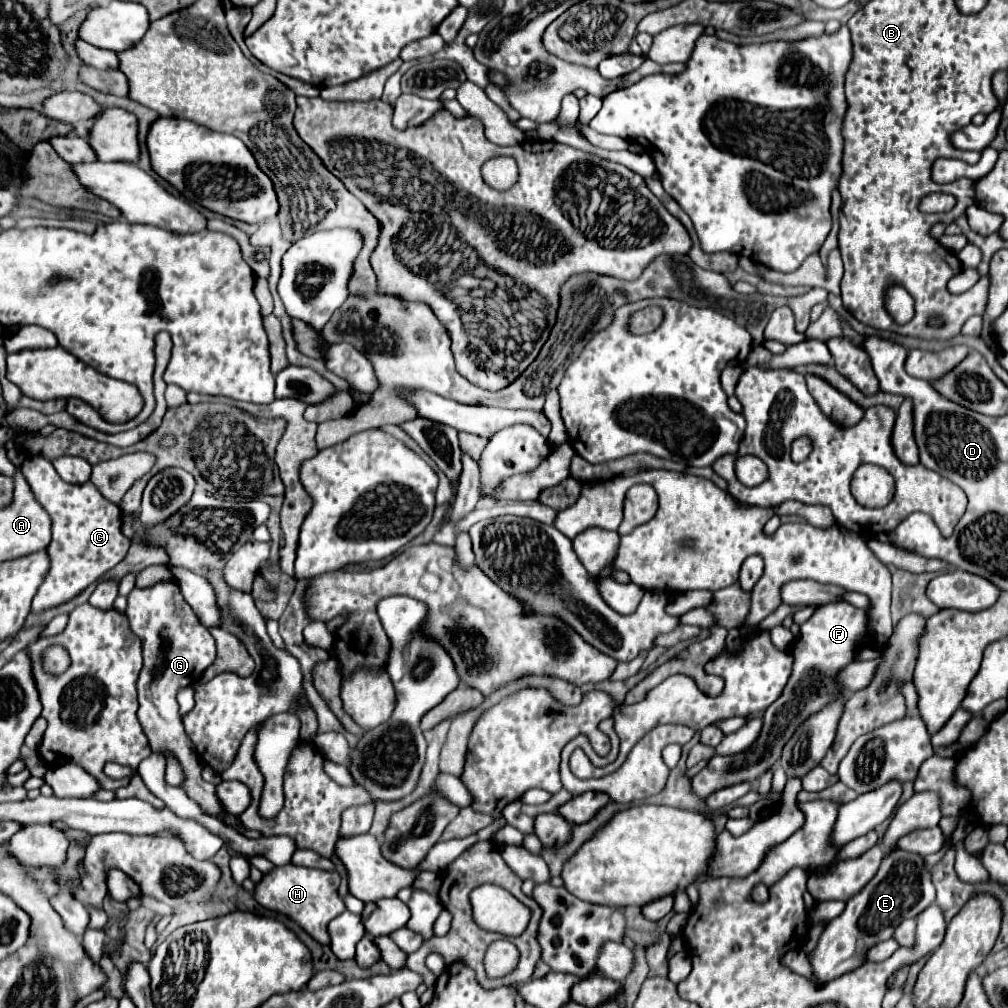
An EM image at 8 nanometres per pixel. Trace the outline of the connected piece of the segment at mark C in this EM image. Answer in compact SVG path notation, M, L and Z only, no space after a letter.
M41 456L27 458L21 464L21 472L31 486L35 500L49 514L53 532L51 544L47 546L51 570L47 570L47 578L43 580L43 586L39 586L31 608L39 612L71 600L99 576L111 570L117 562L121 562L129 550L129 538L121 534L121 508L113 506L113 502L103 498L95 484L63 482L53 464Z

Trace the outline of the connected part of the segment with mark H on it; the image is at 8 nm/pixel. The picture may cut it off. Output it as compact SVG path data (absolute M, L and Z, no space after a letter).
M293 864L273 868L269 874L265 874L263 880L257 884L255 900L269 910L289 916L319 944L331 942L329 934L327 934L327 924L335 916L343 914L343 910L345 910L345 902L339 896L339 874L337 872L299 868Z

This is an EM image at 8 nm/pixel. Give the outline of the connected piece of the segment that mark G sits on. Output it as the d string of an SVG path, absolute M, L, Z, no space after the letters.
M169 580L169 582L157 582L155 586L149 586L149 588L139 588L135 586L131 590L131 594L127 596L129 598L129 606L125 610L127 618L129 618L129 624L131 624L131 630L135 632L135 636L141 640L143 644L143 668L141 668L141 674L139 674L139 680L137 680L137 692L139 692L139 710L137 710L137 718L143 726L143 732L147 734L149 738L149 744L151 744L151 750L155 752L161 752L165 754L167 750L175 752L175 756L179 758L181 766L183 766L183 772L187 774L185 778L185 792L197 800L201 804L201 808L205 812L209 812L211 816L223 816L227 814L227 810L223 810L219 806L219 798L215 794L215 786L205 782L201 778L201 770L203 770L203 762L199 760L199 754L195 754L195 746L191 744L191 740L187 738L185 730L183 730L183 722L181 722L181 716L179 716L179 704L175 700L175 694L179 692L179 688L183 686L193 686L199 682L201 674L207 670L207 666L213 664L215 660L215 638L211 636L211 632L199 622L197 614L191 610L191 606L187 606L179 586Z

